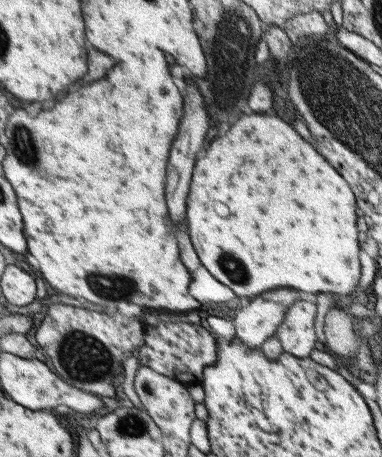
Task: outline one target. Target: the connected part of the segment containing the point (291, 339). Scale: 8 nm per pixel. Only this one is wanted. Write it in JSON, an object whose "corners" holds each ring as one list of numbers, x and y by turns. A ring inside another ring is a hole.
{"corners":[[301,299,288,308,284,321,278,326,275,334,276,338,281,341,284,351,301,358,310,356,317,344,316,328,314,327,316,313,316,304]]}

